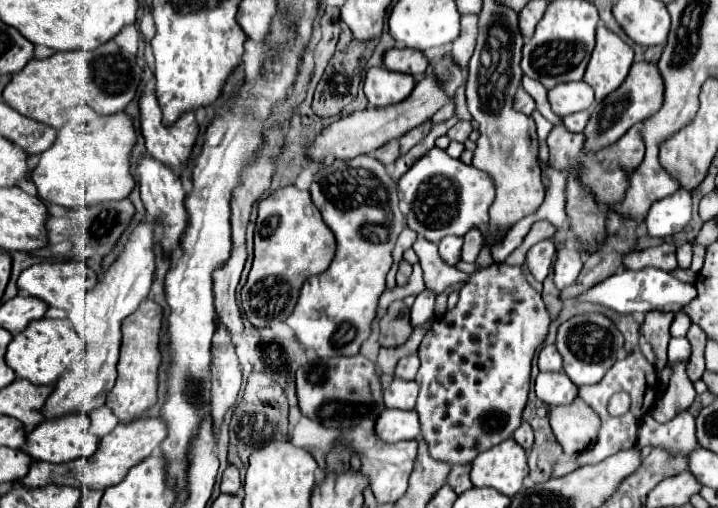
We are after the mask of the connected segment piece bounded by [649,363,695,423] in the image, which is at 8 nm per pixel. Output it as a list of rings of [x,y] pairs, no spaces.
[[[685,363],[675,365],[675,371],[671,375],[671,383],[659,403],[651,407],[651,417],[655,417],[657,423],[667,423],[675,415],[679,415],[683,409],[689,409],[693,399],[695,399],[695,389],[693,383],[687,379],[685,373]]]

